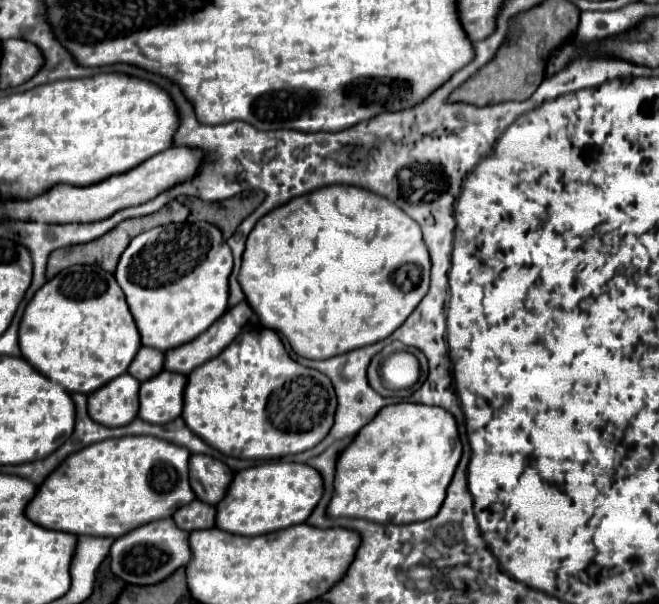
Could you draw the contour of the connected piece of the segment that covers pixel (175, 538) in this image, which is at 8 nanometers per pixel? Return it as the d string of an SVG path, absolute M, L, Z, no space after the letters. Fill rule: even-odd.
M160 519L136 527L128 535L116 539L110 547L110 567L126 583L132 585L154 585L170 577L178 567L184 567L190 561L190 551L186 545L188 533L180 531L172 519Z

